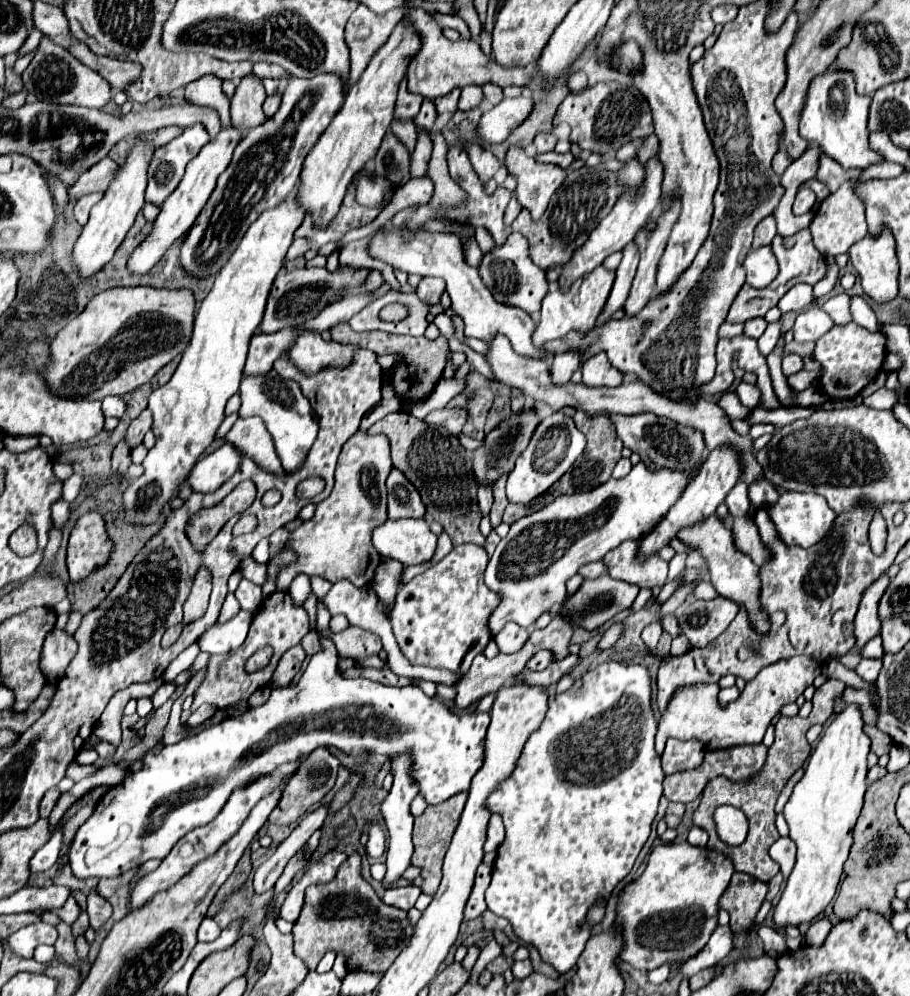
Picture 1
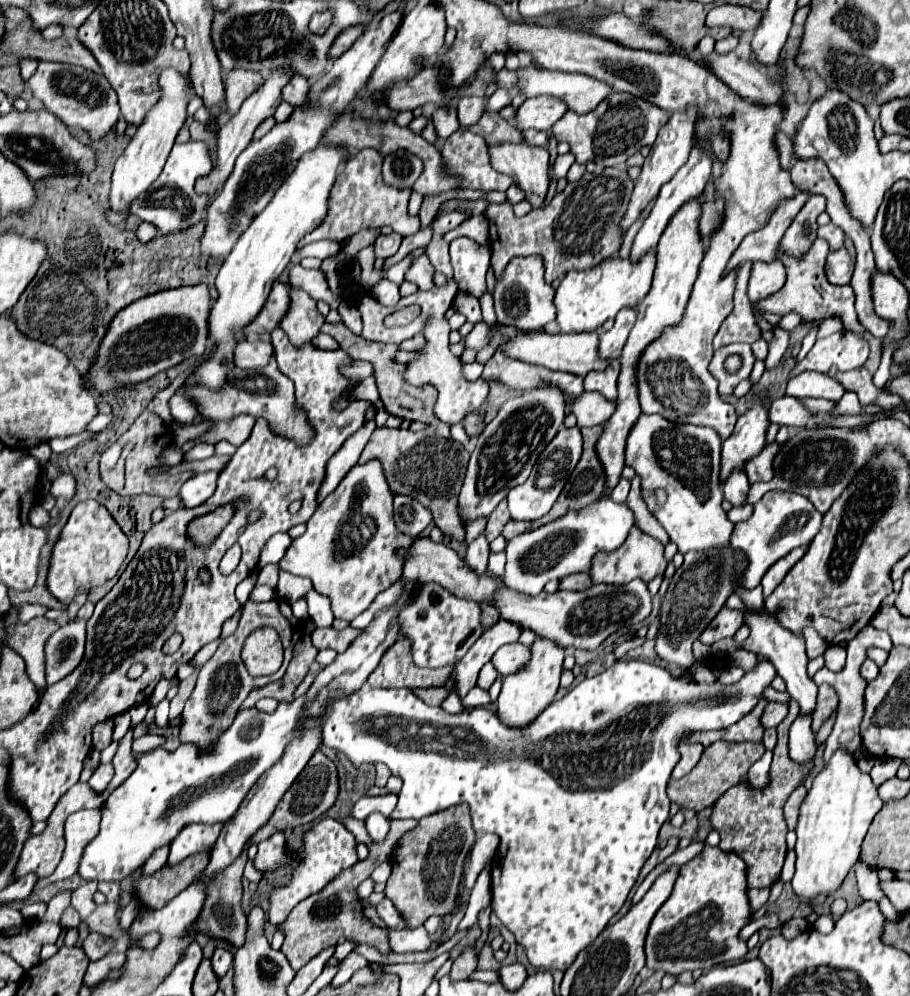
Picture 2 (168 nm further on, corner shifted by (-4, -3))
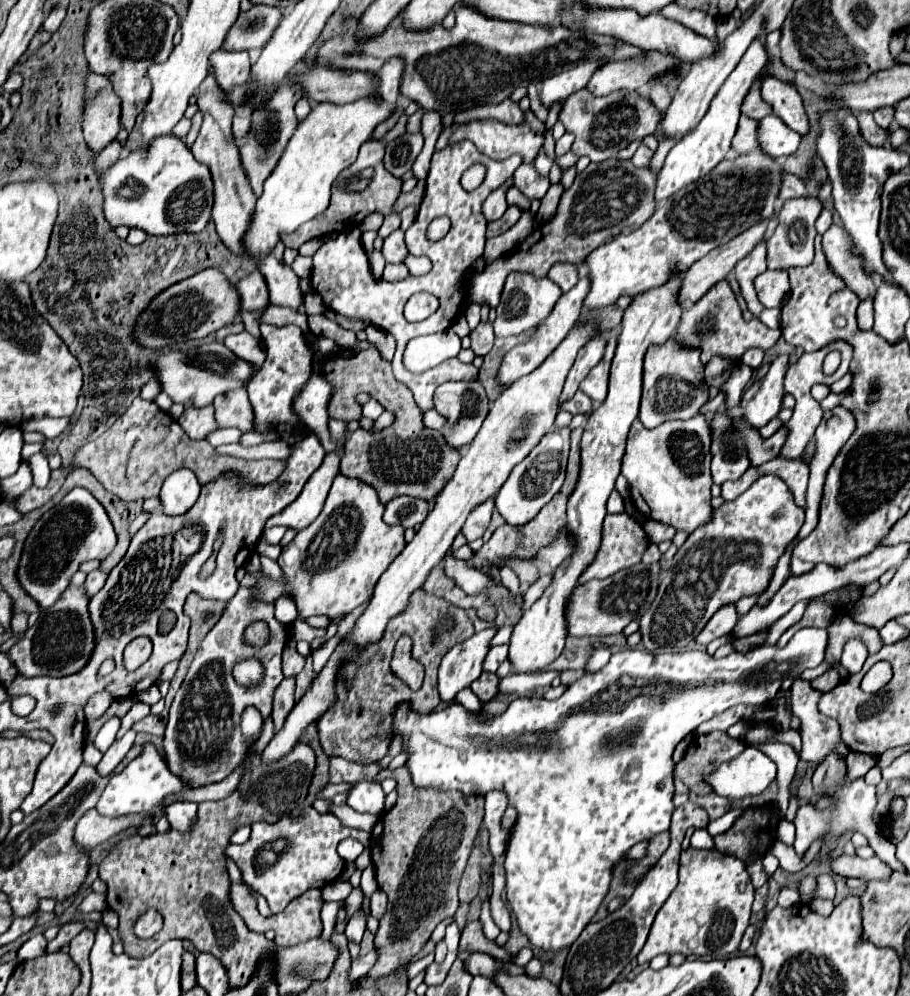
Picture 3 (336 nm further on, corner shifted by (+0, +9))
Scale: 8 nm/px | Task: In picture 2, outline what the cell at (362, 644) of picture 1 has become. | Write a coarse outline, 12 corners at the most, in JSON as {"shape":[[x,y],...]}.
{"shape":[[317,628],[311,634],[317,650],[347,650],[361,634],[357,628]]}

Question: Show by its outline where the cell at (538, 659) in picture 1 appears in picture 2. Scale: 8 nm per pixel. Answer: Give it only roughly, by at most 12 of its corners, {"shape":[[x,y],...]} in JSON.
{"shape":[[521,642],[501,646],[493,664],[501,676],[521,670],[531,650]]}

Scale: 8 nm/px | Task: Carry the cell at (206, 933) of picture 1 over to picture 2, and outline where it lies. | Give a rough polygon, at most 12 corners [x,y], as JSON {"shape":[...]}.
{"shape":[[217,946],[211,958],[215,974],[223,978],[233,964],[233,954]]}

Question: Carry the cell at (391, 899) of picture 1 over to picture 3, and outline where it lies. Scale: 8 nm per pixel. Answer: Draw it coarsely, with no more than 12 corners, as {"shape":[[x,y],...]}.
{"shape":[[383,890],[371,896],[371,914],[383,916],[388,898]]}

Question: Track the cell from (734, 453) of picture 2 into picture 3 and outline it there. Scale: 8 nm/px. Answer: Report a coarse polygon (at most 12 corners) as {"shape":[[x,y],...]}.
{"shape":[[787,354],[745,390],[741,408],[761,428],[779,414]]}

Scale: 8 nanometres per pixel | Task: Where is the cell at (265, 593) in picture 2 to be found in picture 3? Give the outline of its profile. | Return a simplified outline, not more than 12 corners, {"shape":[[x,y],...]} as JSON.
{"shape":[[289,598],[275,604],[275,617],[285,626],[297,620],[295,604]]}

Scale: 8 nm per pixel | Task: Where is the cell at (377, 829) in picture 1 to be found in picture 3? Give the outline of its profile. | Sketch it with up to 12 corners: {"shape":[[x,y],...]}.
{"shape":[[359,780],[347,792],[347,806],[379,816],[385,792],[379,782]]}

